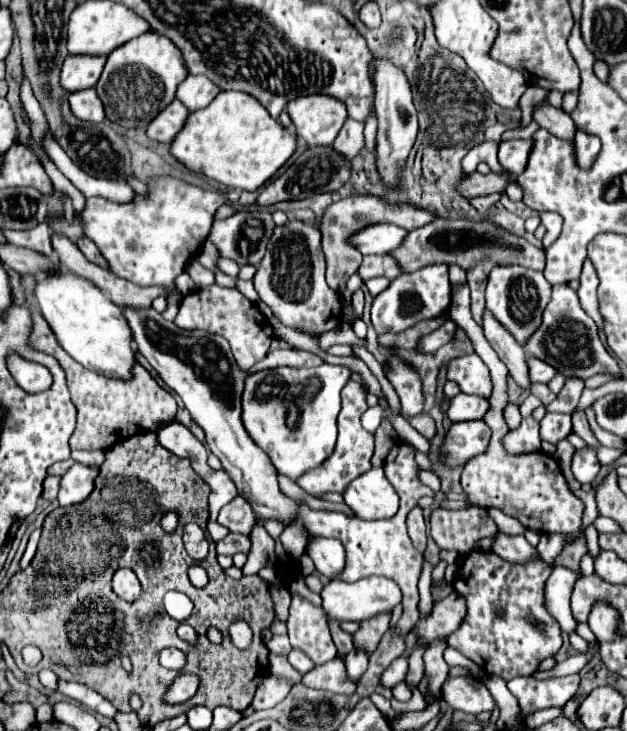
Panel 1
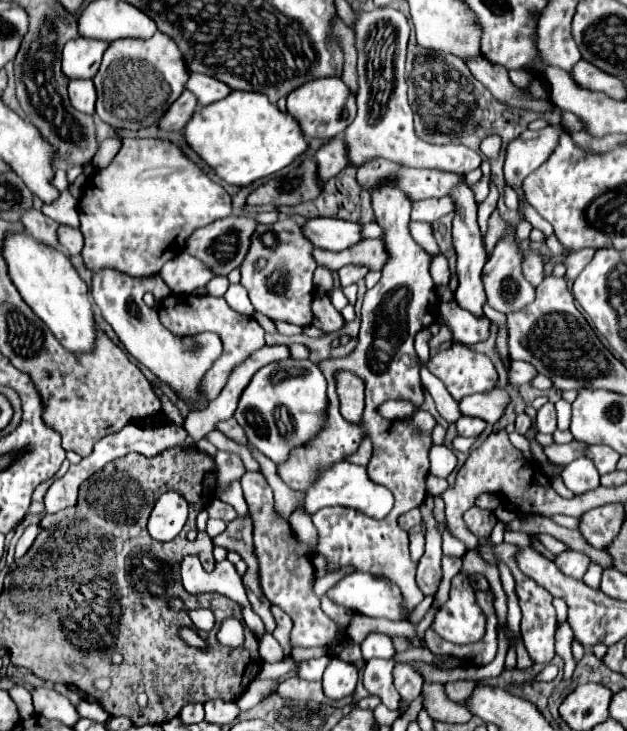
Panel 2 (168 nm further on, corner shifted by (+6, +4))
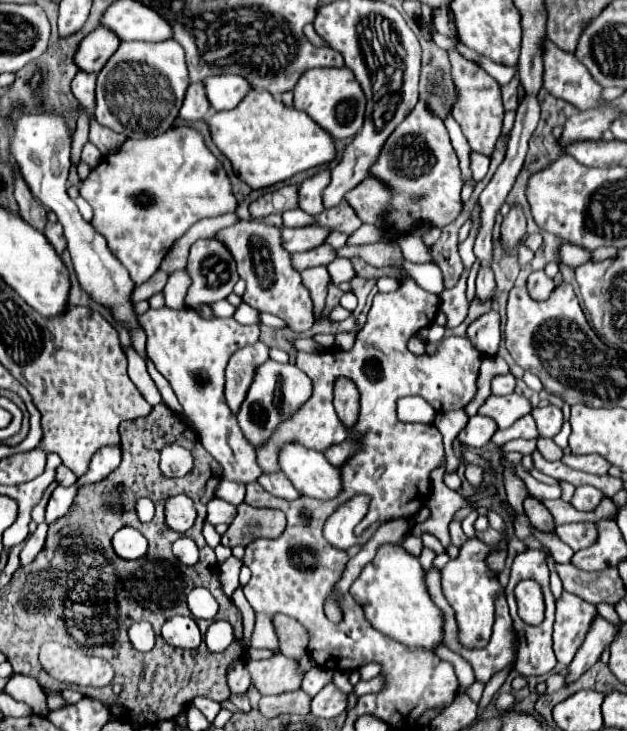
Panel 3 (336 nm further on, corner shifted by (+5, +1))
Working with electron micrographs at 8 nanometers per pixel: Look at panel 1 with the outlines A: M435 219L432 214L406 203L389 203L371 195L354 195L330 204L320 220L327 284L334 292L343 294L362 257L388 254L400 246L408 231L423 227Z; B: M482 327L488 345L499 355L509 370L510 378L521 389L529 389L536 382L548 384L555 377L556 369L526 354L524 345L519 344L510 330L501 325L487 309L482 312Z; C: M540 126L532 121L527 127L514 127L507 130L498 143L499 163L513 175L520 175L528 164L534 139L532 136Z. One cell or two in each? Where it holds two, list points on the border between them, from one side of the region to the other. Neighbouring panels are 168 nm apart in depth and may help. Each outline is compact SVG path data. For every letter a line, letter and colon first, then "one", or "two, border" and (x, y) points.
A: two, border (408, 230), (388, 221), (371, 222), (365, 225), (347, 240), (362, 256)
B: two, border (527, 354), (525, 356), (527, 378), (531, 383)
C: two, border (531, 139), (512, 138), (502, 141)

